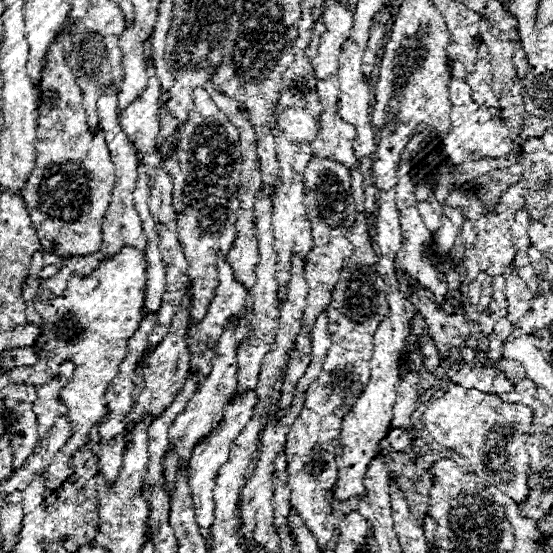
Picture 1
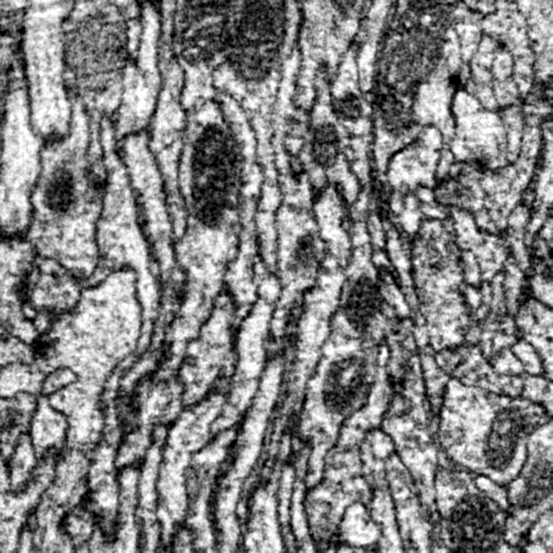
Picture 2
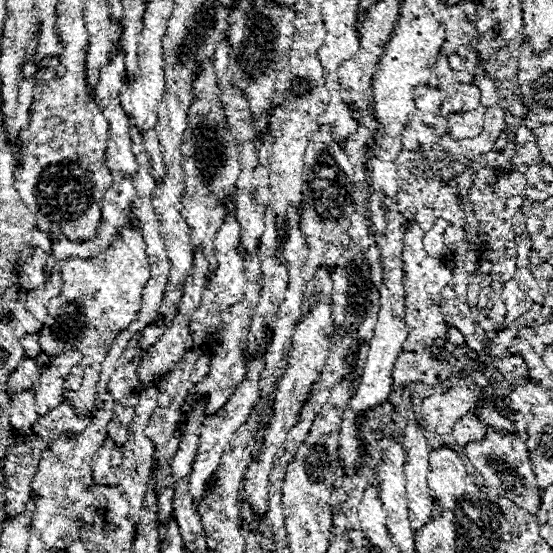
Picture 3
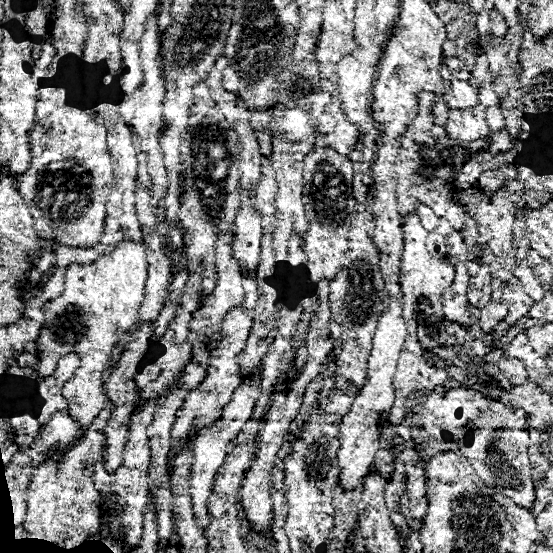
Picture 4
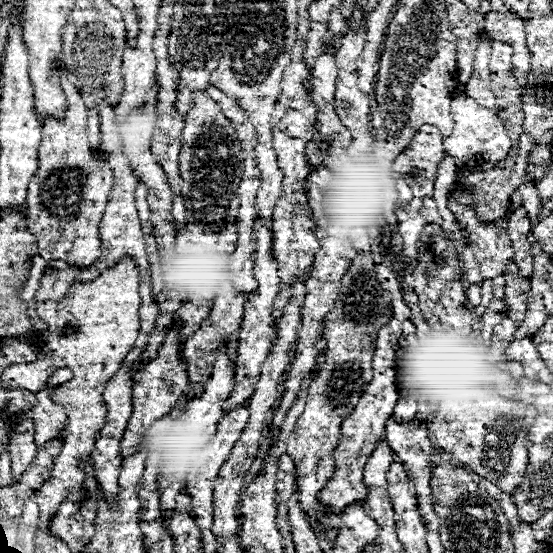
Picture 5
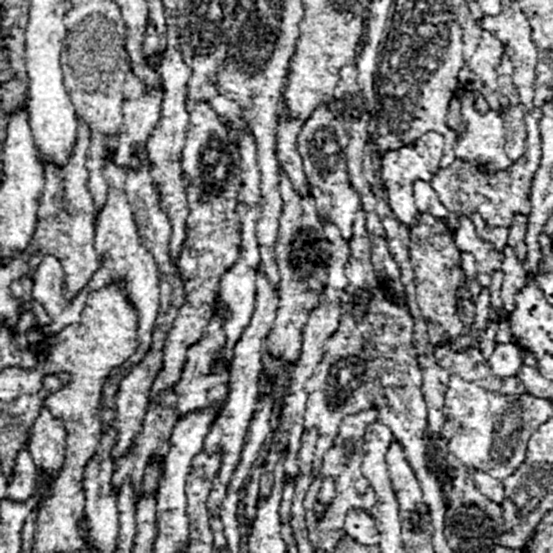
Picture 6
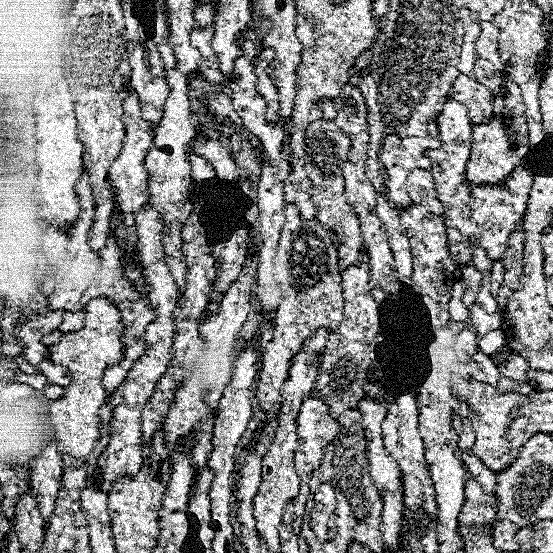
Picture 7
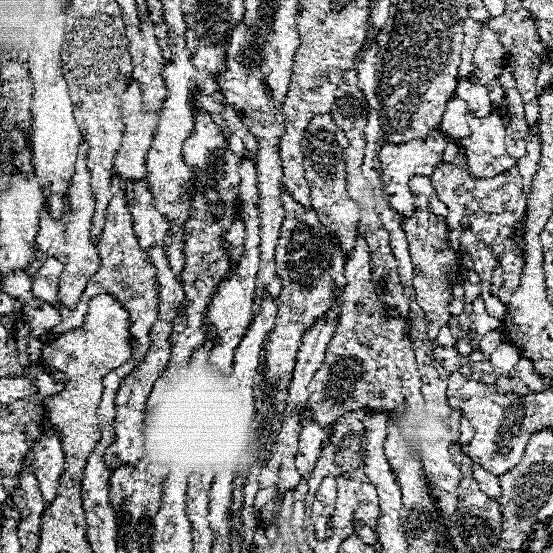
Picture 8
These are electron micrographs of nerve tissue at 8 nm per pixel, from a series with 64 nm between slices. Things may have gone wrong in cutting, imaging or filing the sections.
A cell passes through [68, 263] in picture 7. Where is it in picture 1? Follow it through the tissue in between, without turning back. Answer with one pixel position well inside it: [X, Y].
[67, 195]

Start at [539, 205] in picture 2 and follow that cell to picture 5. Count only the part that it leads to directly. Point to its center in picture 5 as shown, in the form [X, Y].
[549, 186]

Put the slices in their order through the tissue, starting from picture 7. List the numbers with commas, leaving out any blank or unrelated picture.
7, 8, 6, 2, 5, 1, 4, 3

